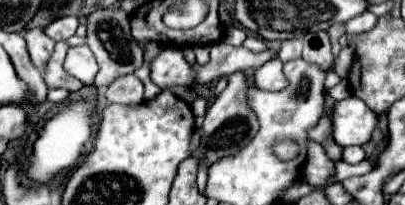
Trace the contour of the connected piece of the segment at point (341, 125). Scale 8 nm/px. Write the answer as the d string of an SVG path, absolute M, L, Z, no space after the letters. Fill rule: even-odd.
M351 95L333 105L333 139L341 147L365 145L371 139L371 133L377 127L377 123L377 115L371 113L371 109L359 97Z

